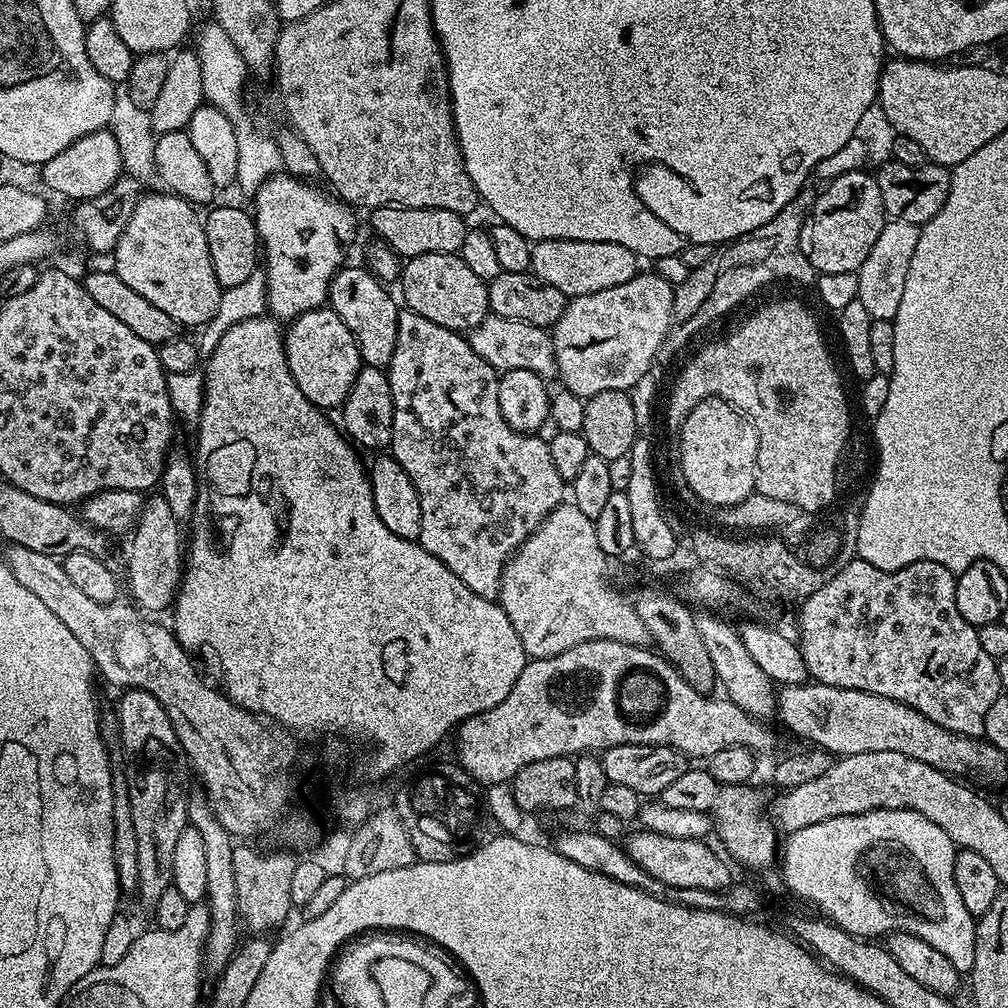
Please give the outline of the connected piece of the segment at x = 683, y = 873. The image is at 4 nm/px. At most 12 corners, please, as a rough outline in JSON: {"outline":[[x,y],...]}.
{"outline":[[643,830],[629,858],[666,886],[720,892],[729,861],[707,839]]}

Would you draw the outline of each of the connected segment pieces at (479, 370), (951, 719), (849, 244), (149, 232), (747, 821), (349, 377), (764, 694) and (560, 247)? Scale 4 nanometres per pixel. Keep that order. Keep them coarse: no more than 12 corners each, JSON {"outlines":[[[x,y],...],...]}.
{"outlines":[[[401,311],[390,455],[485,602],[566,500],[461,333]],[[938,562],[840,564],[799,605],[817,684],[983,737],[998,660]],[[868,170],[827,181],[800,245],[820,274],[860,271],[886,217]],[[141,195],[116,243],[130,290],[199,329],[221,287],[201,213]],[[689,767],[660,792],[704,811],[742,867],[778,860],[778,832],[751,783]],[[330,306],[303,312],[284,353],[315,408],[339,409],[362,367]],[[695,613],[723,695],[756,720],[777,715],[777,685],[739,631]],[[537,240],[530,271],[569,298],[622,286],[638,257],[618,242]]]}

